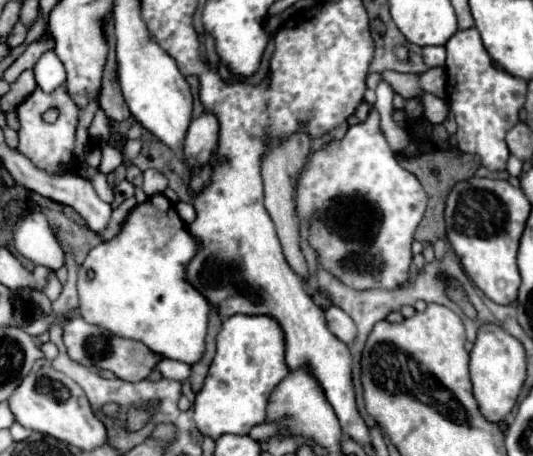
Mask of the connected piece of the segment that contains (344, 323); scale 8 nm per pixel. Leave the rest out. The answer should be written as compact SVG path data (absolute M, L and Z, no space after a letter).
M331 306L325 312L325 318L327 318L327 326L329 330L345 344L353 344L355 338L357 338L357 326L355 322L349 318L349 314L345 314L341 308L337 306Z

